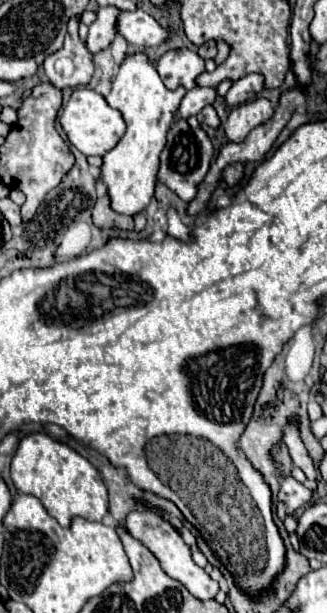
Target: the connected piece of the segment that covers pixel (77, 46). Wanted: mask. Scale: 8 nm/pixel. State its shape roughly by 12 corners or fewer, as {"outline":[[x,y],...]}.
{"outline":[[68,20],[64,46],[44,60],[58,88],[86,86],[92,56]]}

